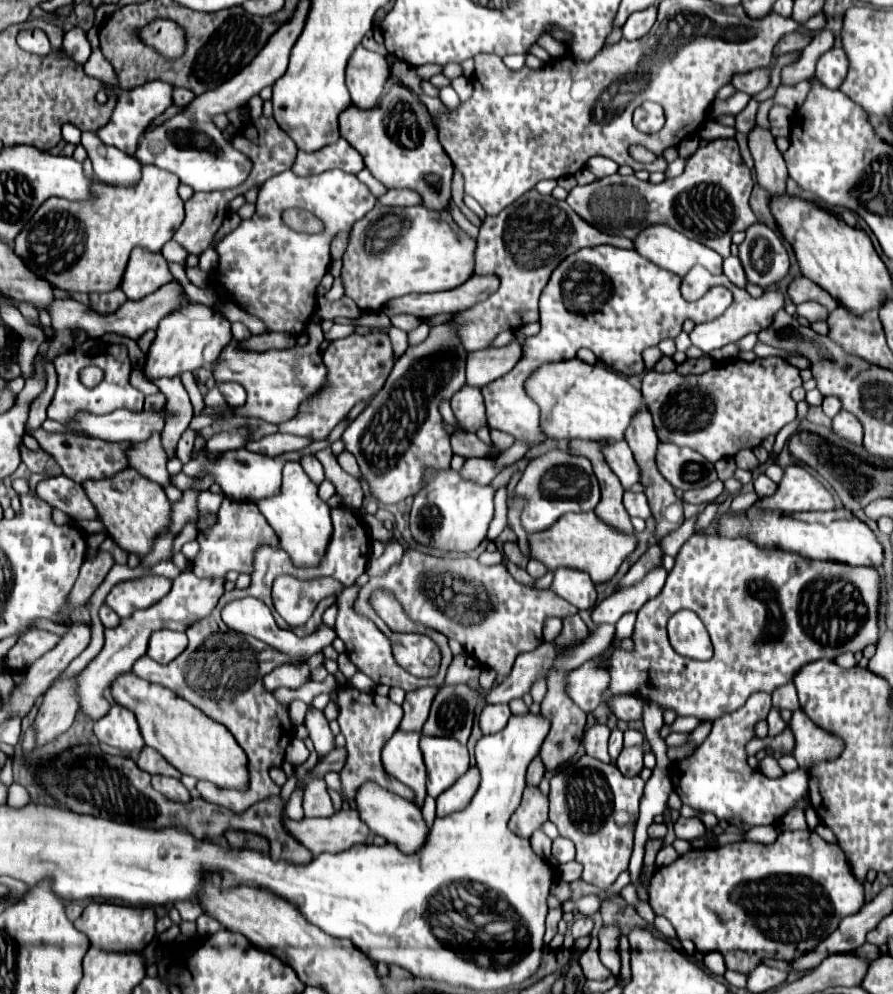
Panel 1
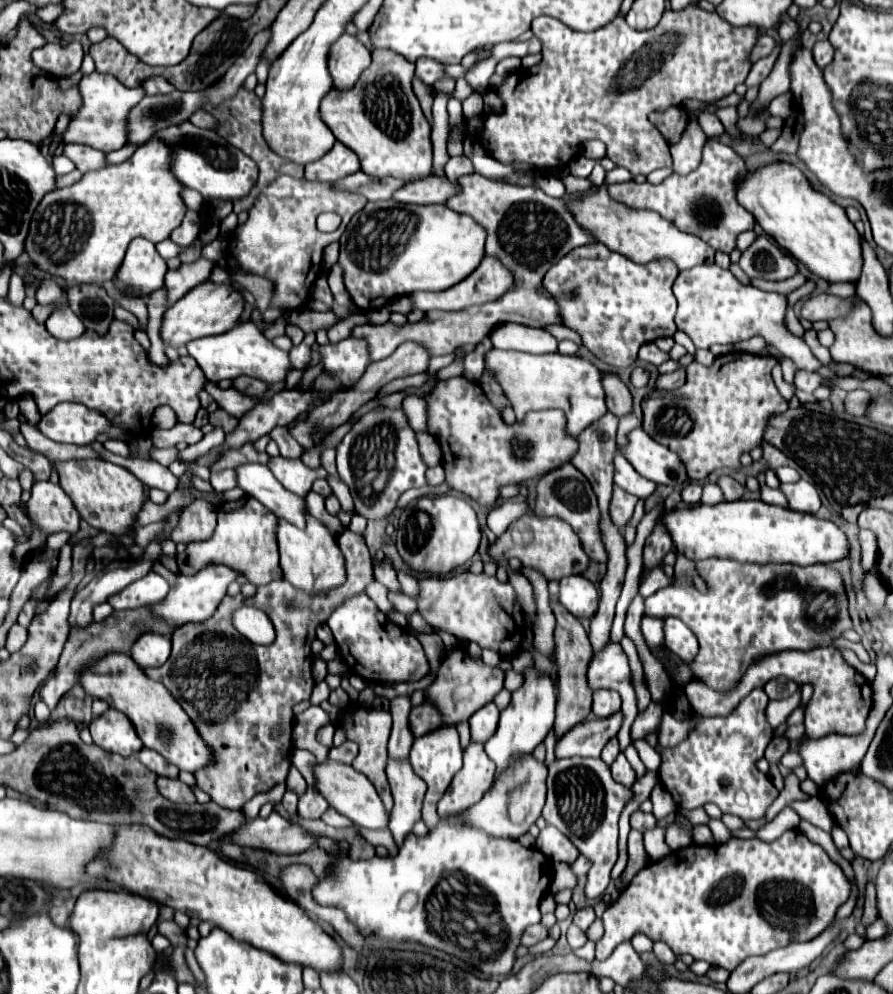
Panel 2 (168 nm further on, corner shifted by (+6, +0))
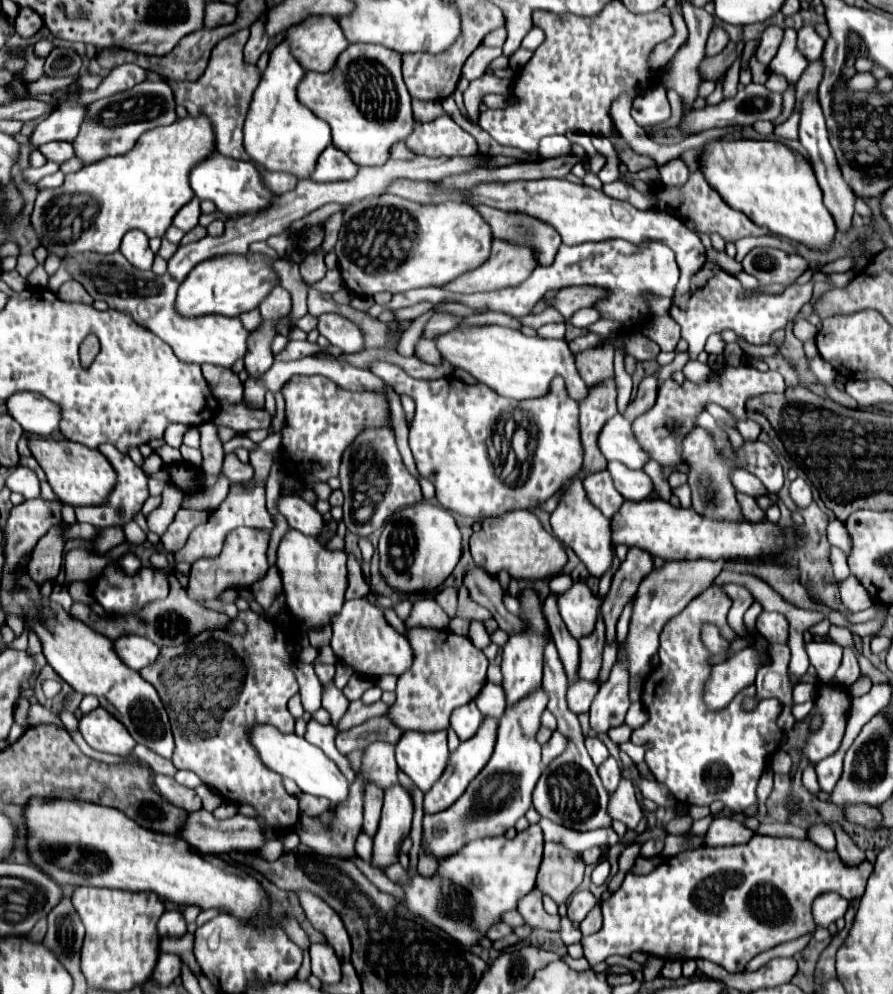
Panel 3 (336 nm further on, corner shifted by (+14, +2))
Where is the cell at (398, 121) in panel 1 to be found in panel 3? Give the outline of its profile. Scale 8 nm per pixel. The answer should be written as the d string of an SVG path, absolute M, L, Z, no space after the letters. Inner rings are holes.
M348 45L338 57L332 73L304 73L304 81L298 85L298 99L306 105L316 117L326 121L332 129L332 145L348 153L348 157L364 167L384 165L388 161L388 149L396 141L404 141L414 129L414 115L410 107L410 93L402 81L400 73L400 53L384 45Z

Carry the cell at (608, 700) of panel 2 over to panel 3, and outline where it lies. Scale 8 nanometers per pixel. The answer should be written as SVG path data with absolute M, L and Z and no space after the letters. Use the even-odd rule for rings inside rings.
M578 679L578 681L572 681L568 685L568 709L576 715L580 713L586 713L590 709L590 703L594 699L598 691L598 685L594 681L584 681L584 679Z

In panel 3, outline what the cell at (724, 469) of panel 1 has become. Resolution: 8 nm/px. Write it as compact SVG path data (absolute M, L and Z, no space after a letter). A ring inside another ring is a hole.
M738 493L738 501L740 501L740 505L742 505L742 513L744 513L744 517L746 517L748 521L764 521L766 513L758 507L756 499Z

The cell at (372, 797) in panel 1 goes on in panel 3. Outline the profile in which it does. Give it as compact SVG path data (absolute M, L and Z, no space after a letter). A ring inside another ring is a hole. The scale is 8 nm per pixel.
M254 725L248 731L248 739L252 741L252 747L256 749L260 761L274 773L292 779L302 793L310 793L316 797L326 797L334 805L342 803L348 795L348 781L336 767L332 759L324 755L322 749L310 745L304 737L298 737L296 733L282 733L272 725Z

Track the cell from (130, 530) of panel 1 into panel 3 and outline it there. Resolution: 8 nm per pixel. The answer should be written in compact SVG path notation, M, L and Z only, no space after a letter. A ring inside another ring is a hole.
M28 439L28 447L32 451L32 457L40 463L44 469L50 487L54 493L70 503L72 507L76 505L100 505L108 493L114 489L116 483L116 473L108 459L98 451L84 447L80 443L72 441L54 441L54 439Z

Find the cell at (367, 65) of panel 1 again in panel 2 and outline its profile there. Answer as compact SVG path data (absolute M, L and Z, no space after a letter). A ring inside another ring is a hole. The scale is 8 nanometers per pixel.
M344 33L330 49L328 57L328 69L334 79L334 87L340 91L352 89L362 71L368 69L368 63L372 61L370 51L352 35Z

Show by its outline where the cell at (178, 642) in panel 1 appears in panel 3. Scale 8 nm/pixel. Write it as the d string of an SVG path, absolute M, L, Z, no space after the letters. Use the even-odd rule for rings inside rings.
M118 637L112 645L124 665L128 665L134 671L140 671L142 667L148 667L156 661L160 649L148 641L146 637Z

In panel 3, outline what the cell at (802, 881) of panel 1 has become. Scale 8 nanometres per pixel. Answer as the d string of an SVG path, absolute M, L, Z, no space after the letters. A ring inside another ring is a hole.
M754 835L742 845L704 845L664 859L648 875L628 873L620 889L602 903L602 929L590 937L582 937L580 943L590 965L604 961L608 955L630 957L634 951L644 951L662 959L708 959L730 973L740 973L758 953L812 931L812 901L818 895L836 891L846 899L862 897L870 873L872 863L868 859L858 867L844 865L838 853L826 853L804 839Z

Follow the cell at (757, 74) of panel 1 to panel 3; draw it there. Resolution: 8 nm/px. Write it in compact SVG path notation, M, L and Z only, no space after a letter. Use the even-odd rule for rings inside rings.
M770 25L764 29L762 37L760 37L760 47L758 47L758 61L768 65L770 59L776 55L778 47L780 47L780 37L784 37L784 29L782 27L776 27L776 25Z

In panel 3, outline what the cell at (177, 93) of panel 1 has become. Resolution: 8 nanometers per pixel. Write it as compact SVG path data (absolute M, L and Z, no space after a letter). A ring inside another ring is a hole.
M124 63L110 71L110 75L100 83L100 89L94 89L92 93L80 93L80 101L84 101L84 105L90 105L96 99L120 93L124 89L132 89L132 85L138 85L144 79L146 79L146 71L142 67Z

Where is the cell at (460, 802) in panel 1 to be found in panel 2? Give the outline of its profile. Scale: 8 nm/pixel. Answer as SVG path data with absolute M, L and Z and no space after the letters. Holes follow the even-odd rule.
M470 743L464 749L464 767L454 775L438 803L438 815L452 815L478 803L494 783L494 769L496 765L488 759L484 747L480 743Z

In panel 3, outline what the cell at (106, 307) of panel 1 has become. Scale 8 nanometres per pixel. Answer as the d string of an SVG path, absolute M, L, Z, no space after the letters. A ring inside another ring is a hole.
M66 281L66 283L62 283L62 287L58 289L58 297L62 301L92 305L92 297L86 293L86 289L78 281Z

